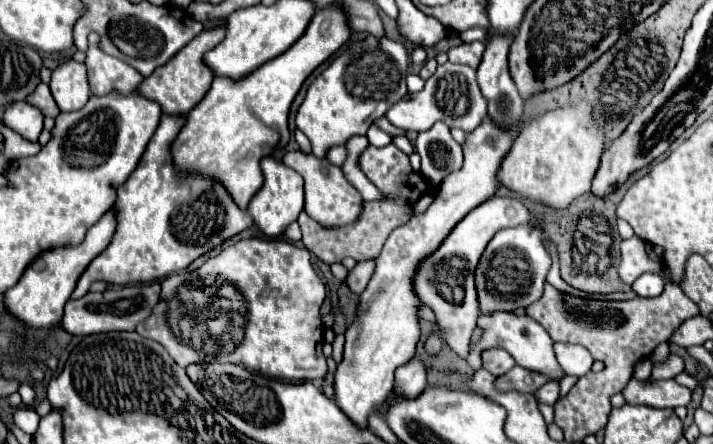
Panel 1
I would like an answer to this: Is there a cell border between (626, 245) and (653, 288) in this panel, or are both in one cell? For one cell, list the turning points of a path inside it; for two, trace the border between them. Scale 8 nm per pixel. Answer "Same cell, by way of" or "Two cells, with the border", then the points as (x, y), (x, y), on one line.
Two cells, with the border (631, 287), (633, 282), (644, 273), (659, 274), (659, 276), (663, 276), (666, 283)

